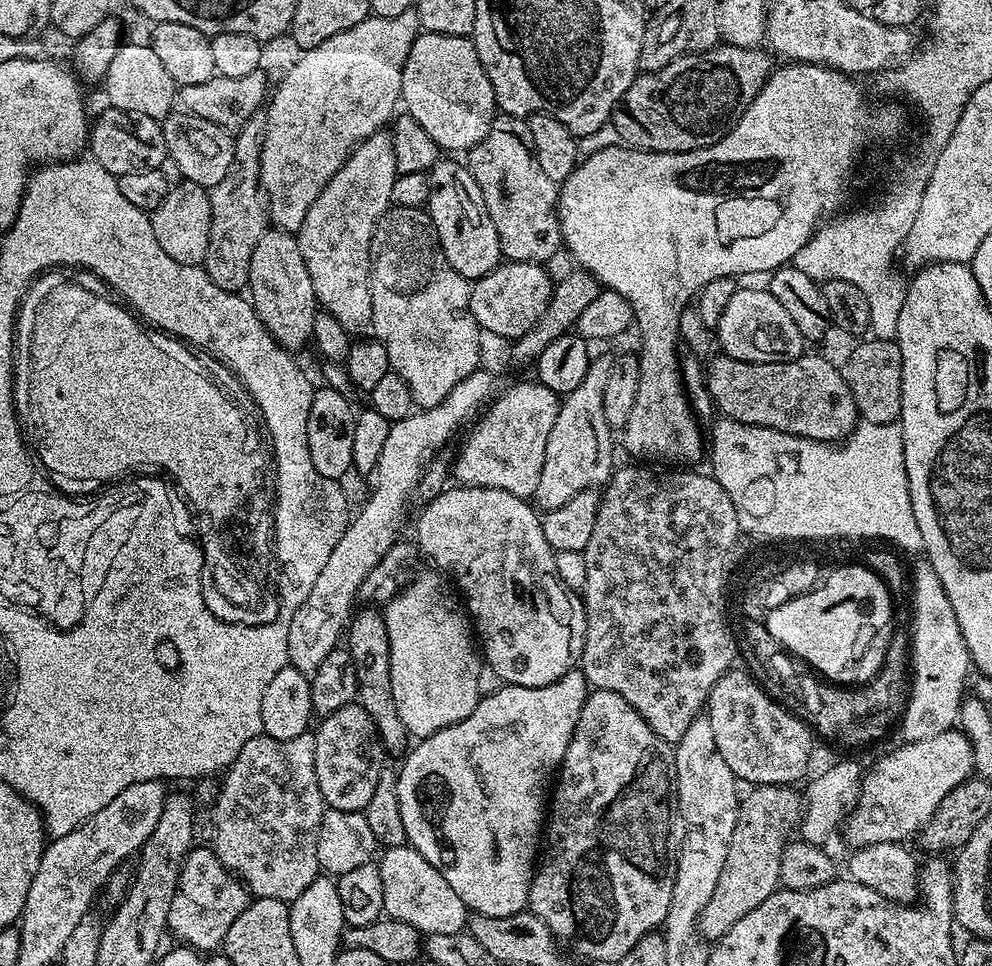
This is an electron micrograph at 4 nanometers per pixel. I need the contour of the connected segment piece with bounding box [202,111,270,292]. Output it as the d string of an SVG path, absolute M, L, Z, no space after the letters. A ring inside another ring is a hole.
M263 111L255 112L235 133L234 160L230 170L222 182L214 185L208 193L210 234L202 266L206 274L210 274L210 282L214 282L214 286L222 286L222 290L227 292L247 289L254 246L258 246L258 238L262 238L262 234L270 228L270 212L260 187L260 151L264 141L264 118Z

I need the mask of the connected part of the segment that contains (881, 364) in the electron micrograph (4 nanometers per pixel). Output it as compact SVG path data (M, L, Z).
M864 338L860 345L845 358L842 363L842 371L846 386L850 386L850 394L856 403L856 411L859 419L866 422L865 425L894 424L900 419L902 410L902 350L896 345L895 340L877 340Z

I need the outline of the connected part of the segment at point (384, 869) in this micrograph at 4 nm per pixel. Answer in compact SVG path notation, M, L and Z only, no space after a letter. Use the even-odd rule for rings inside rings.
M411 846L387 849L386 854L379 857L380 873L384 883L384 910L393 920L401 920L412 924L425 937L434 934L458 934L465 931L470 909L454 894L450 882L442 878L422 854L418 854Z

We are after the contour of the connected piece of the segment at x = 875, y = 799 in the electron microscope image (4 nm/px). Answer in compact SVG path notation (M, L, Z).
M959 730L934 734L934 738L909 740L899 746L863 773L860 796L846 821L853 849L878 842L895 844L907 841L907 836L915 837L934 810L942 806L942 798L973 775L972 747Z

